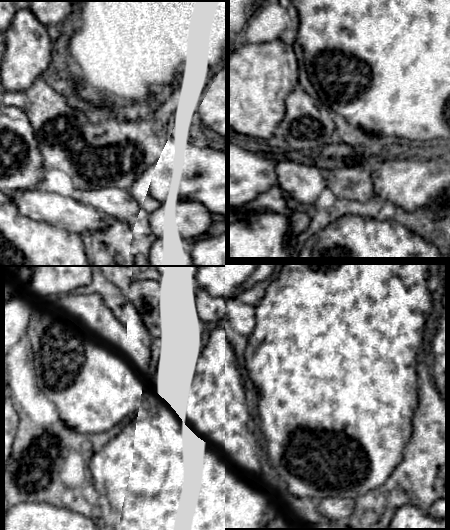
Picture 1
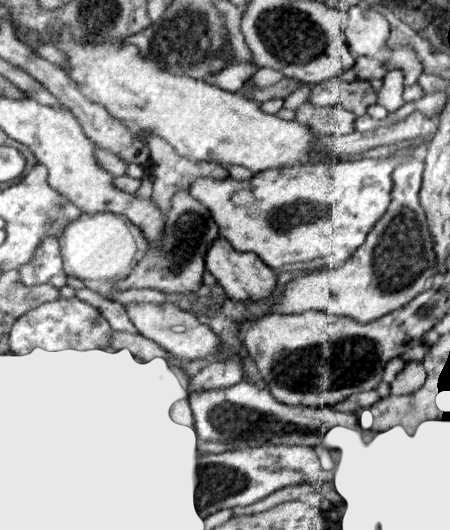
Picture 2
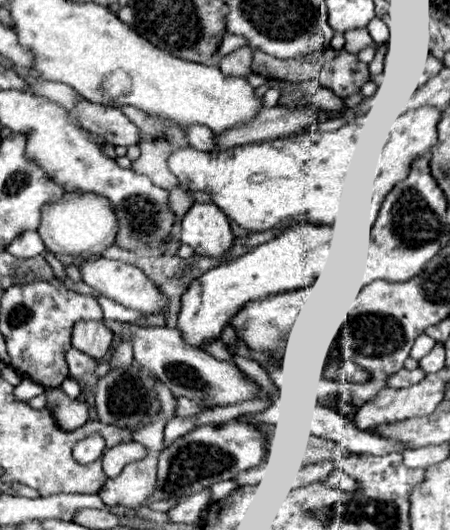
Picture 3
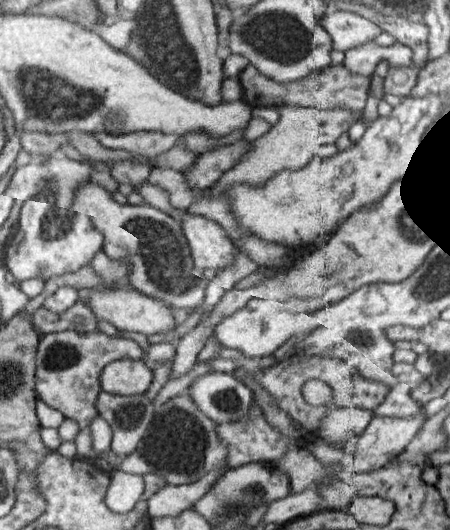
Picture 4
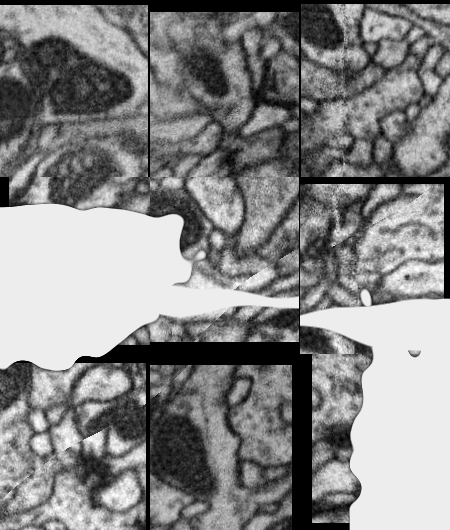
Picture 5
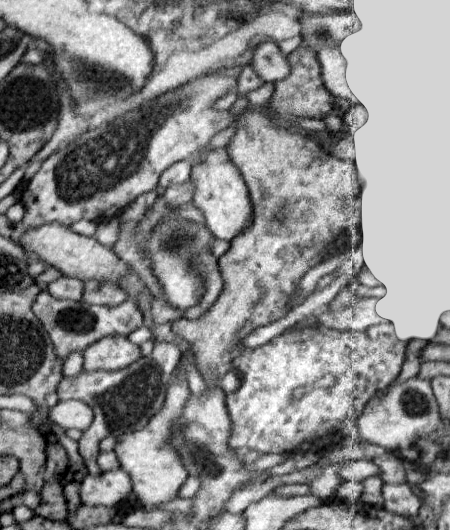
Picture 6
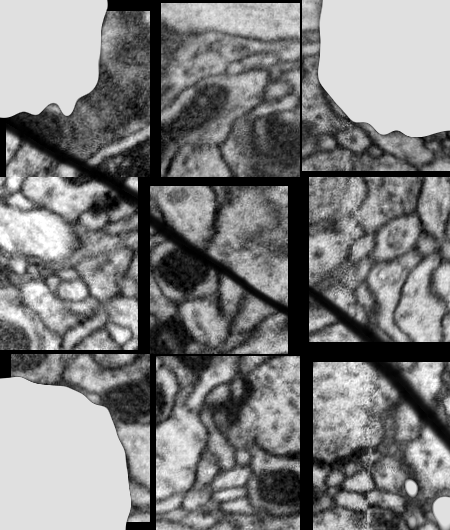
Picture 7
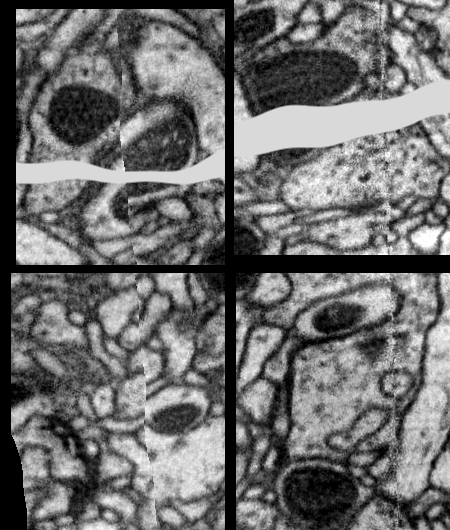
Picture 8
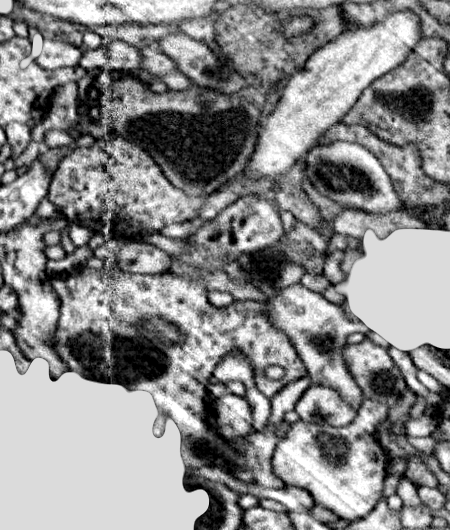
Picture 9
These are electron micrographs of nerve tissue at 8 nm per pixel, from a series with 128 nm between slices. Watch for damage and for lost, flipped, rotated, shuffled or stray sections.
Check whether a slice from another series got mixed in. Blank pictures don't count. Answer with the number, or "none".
1

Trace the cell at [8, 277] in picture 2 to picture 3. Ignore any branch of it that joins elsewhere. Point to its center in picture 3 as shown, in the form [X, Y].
[5, 271]

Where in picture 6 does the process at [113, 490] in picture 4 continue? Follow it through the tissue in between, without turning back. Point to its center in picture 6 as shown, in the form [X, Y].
[108, 488]

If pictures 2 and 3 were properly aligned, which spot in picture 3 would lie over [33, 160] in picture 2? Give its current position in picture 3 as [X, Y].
[9, 138]

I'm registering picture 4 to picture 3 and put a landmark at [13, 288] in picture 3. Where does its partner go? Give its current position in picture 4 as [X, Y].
[49, 335]

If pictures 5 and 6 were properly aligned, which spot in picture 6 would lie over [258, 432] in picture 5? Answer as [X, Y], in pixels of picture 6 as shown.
[257, 420]

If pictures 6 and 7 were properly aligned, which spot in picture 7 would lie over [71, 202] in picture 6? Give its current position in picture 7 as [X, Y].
[67, 195]

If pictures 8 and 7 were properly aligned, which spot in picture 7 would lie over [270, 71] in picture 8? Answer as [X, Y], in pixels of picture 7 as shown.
[246, 139]

